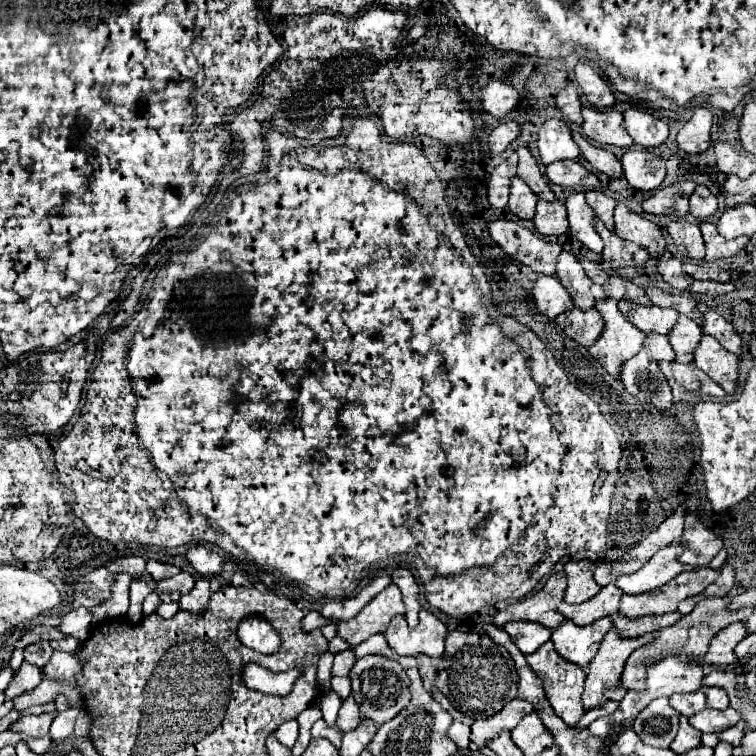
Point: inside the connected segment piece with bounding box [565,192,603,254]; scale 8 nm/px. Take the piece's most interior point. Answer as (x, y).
(581, 218)

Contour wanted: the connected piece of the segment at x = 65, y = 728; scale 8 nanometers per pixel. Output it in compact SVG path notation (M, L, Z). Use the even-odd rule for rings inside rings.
M69 706L69 710L61 712L61 714L53 720L53 724L51 724L51 740L61 742L61 740L65 740L67 736L73 734L73 720L77 718L77 712L79 712L79 708Z

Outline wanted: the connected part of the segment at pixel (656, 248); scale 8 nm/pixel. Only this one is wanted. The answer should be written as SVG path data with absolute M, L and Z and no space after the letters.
M617 204L615 208L615 234L621 240L645 248L651 258L659 258L665 252L665 236L661 228L629 210L625 204Z

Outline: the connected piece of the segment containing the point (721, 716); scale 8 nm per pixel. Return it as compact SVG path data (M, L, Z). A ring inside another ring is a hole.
M705 708L703 712L689 718L689 724L693 728L697 728L699 732L715 732L717 734L717 732L723 732L725 728L731 728L739 720L741 720L741 714L735 708L727 708L727 710Z

